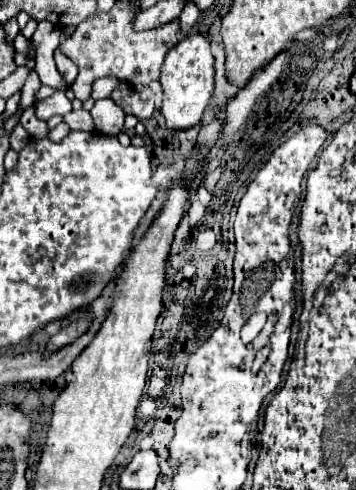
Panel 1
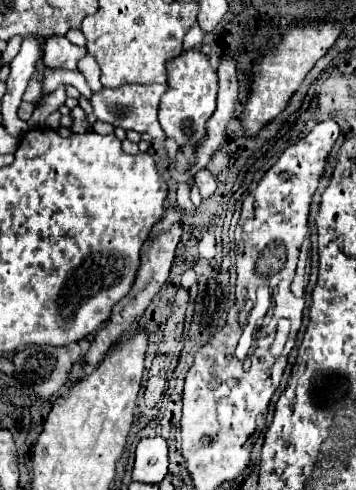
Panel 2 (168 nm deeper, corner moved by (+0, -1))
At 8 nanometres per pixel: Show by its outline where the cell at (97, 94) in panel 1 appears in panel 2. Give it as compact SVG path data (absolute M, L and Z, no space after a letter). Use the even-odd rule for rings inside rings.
M86 54L86 56L80 60L78 70L84 74L84 78L86 78L90 90L92 90L92 92L100 92L100 86L102 86L102 84L100 84L100 66L96 64L96 60L94 60L90 54Z

